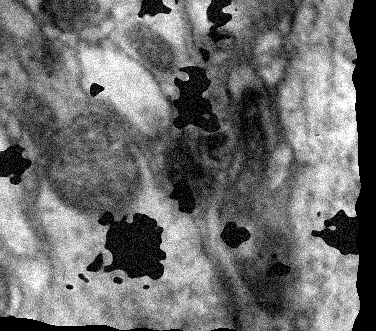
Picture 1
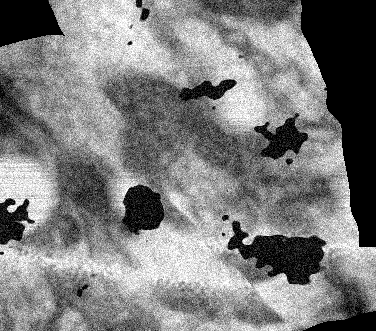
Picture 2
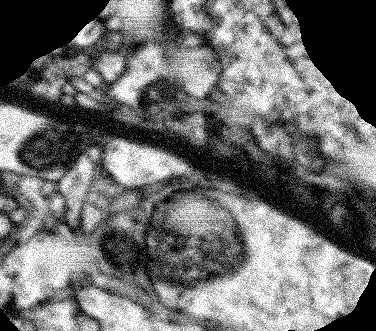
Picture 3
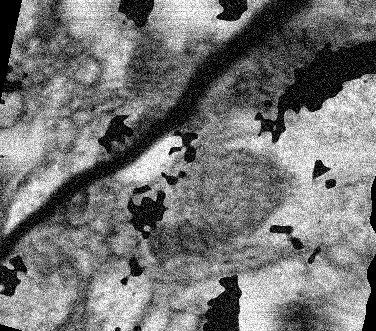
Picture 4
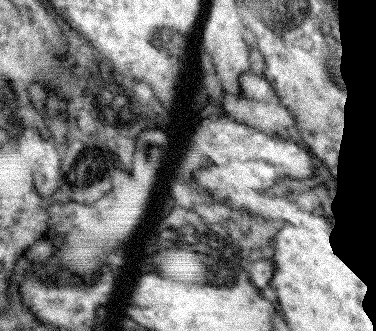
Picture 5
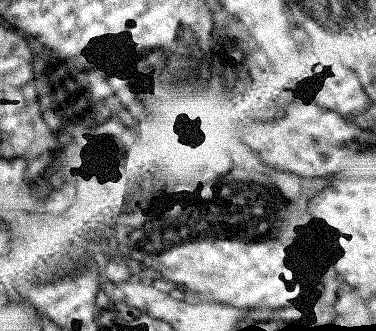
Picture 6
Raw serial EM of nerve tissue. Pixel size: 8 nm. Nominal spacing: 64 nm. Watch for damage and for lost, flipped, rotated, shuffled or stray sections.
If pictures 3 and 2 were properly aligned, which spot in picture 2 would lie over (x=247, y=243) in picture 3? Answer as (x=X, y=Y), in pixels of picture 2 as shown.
(x=117, y=124)

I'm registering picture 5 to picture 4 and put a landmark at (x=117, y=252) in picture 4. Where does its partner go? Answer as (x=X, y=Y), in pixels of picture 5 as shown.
(x=244, y=195)

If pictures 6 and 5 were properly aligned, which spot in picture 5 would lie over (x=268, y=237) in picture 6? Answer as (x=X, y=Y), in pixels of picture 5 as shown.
(x=210, y=275)

